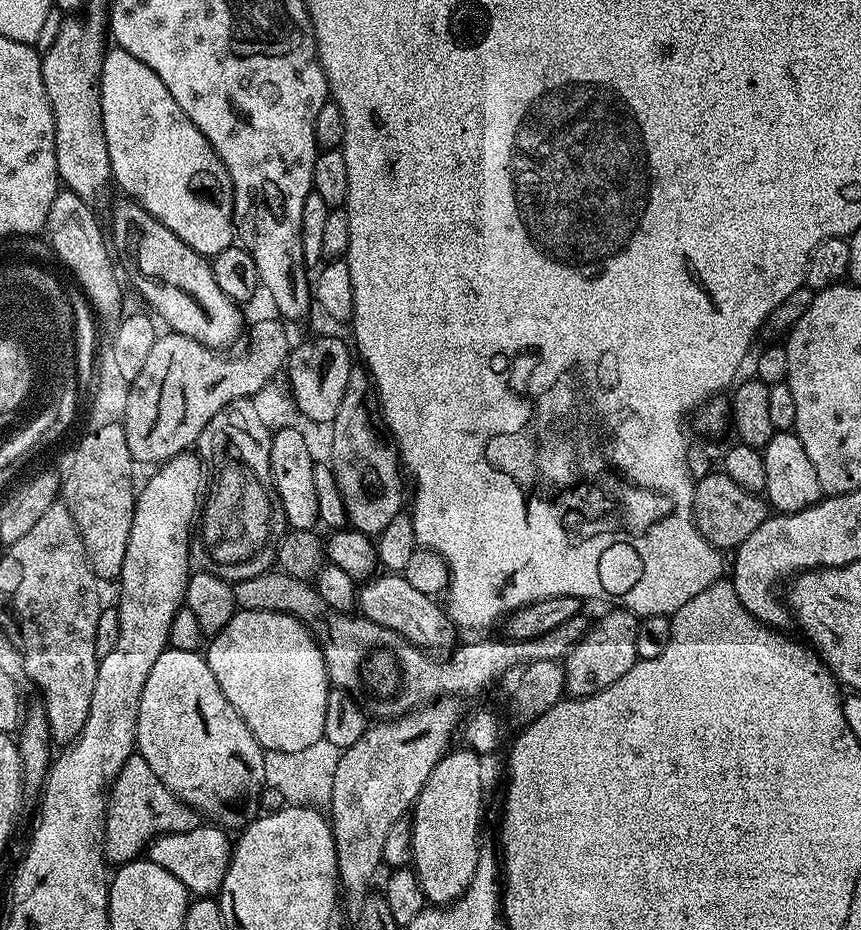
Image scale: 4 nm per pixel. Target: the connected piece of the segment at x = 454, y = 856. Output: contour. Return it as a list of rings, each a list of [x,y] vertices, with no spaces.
[[[471,750],[463,751],[445,753],[438,766],[430,770],[430,778],[426,778],[426,786],[422,786],[410,813],[410,868],[416,873],[425,901],[432,906],[451,905],[464,893],[481,853],[484,772],[480,769],[481,757]]]

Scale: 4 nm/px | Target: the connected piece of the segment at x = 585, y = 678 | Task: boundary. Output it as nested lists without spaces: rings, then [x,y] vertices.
[[[608,610],[600,621],[593,623],[588,632],[577,642],[572,651],[564,657],[564,691],[570,697],[587,698],[610,687],[637,662],[634,634],[637,617],[623,610]]]

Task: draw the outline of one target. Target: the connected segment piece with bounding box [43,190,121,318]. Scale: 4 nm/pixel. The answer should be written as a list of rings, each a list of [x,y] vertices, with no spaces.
[[[61,190],[57,192],[54,202],[50,202],[50,214],[46,214],[43,231],[52,248],[53,257],[57,261],[60,259],[72,271],[73,278],[80,283],[79,291],[87,296],[92,312],[100,318],[112,315],[115,317],[121,311],[120,276],[112,265],[113,253],[110,251],[105,229],[104,232],[100,229],[100,222],[92,213],[92,208],[93,205],[78,198],[78,194]]]

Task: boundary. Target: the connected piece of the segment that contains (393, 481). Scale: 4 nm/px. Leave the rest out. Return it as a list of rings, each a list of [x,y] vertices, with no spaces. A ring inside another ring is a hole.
[[[353,367],[346,383],[346,394],[342,394],[342,402],[338,405],[338,414],[334,414],[330,431],[330,467],[338,482],[338,490],[342,490],[342,502],[346,502],[348,524],[364,536],[376,538],[405,507],[405,477],[402,475],[400,454],[382,427],[376,389],[363,367]]]

